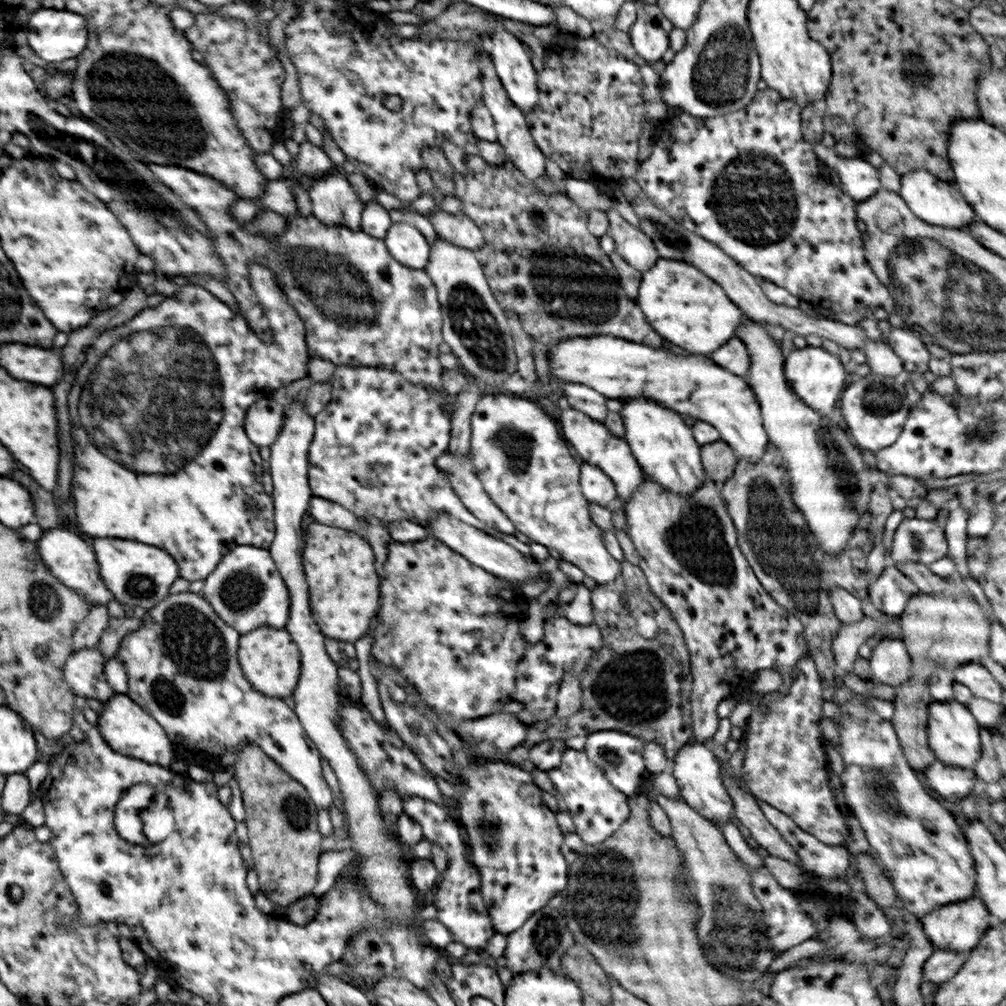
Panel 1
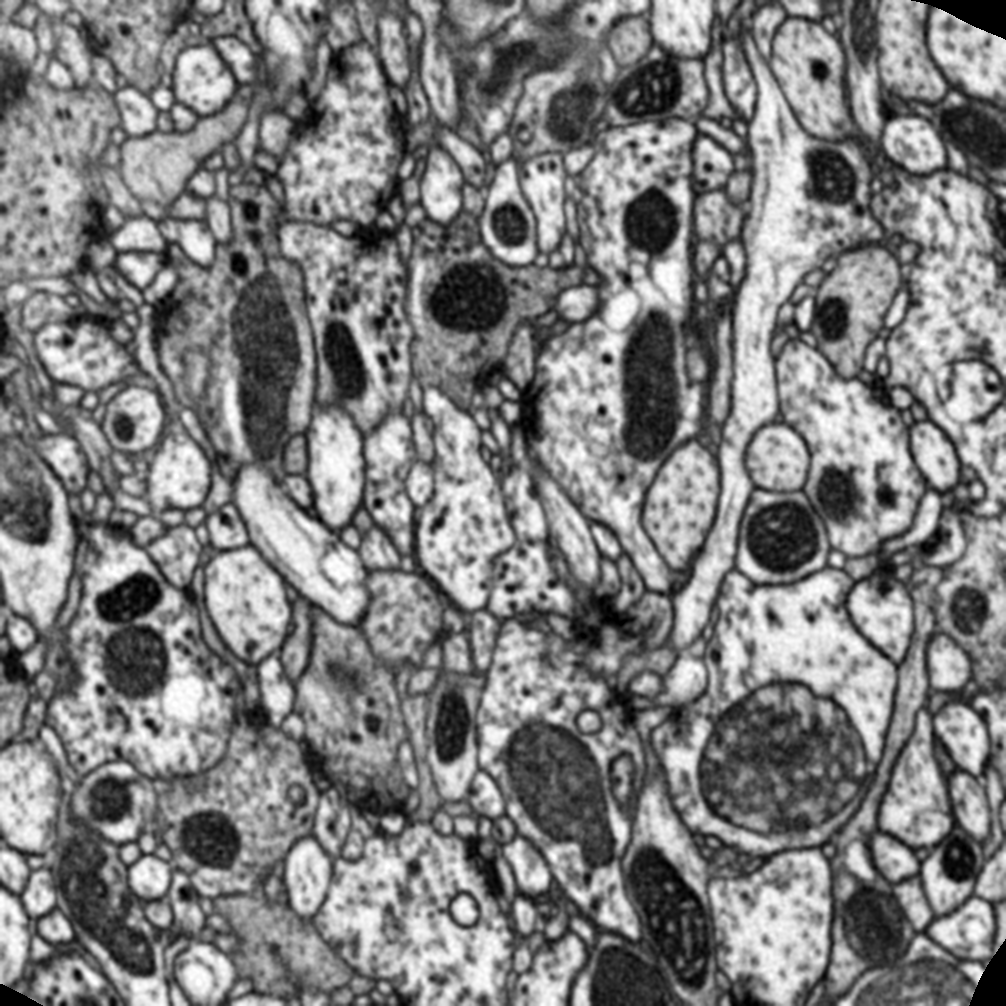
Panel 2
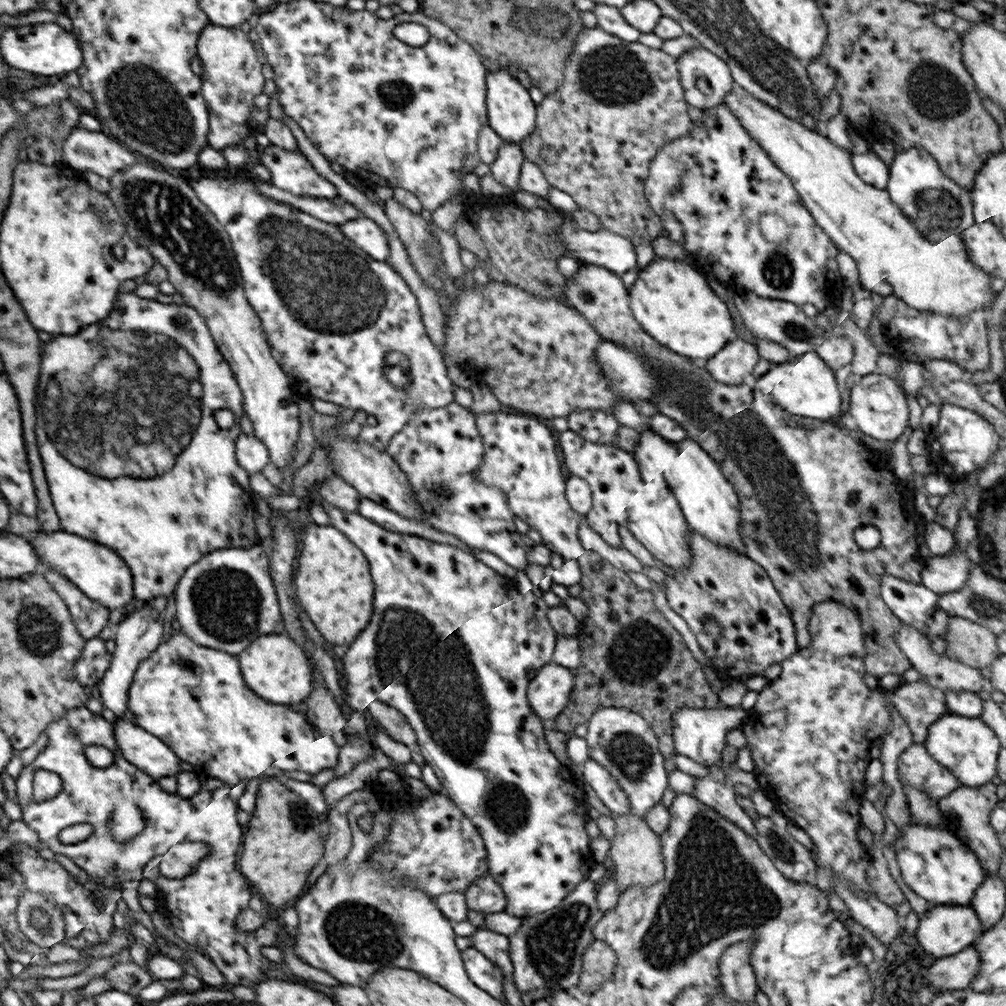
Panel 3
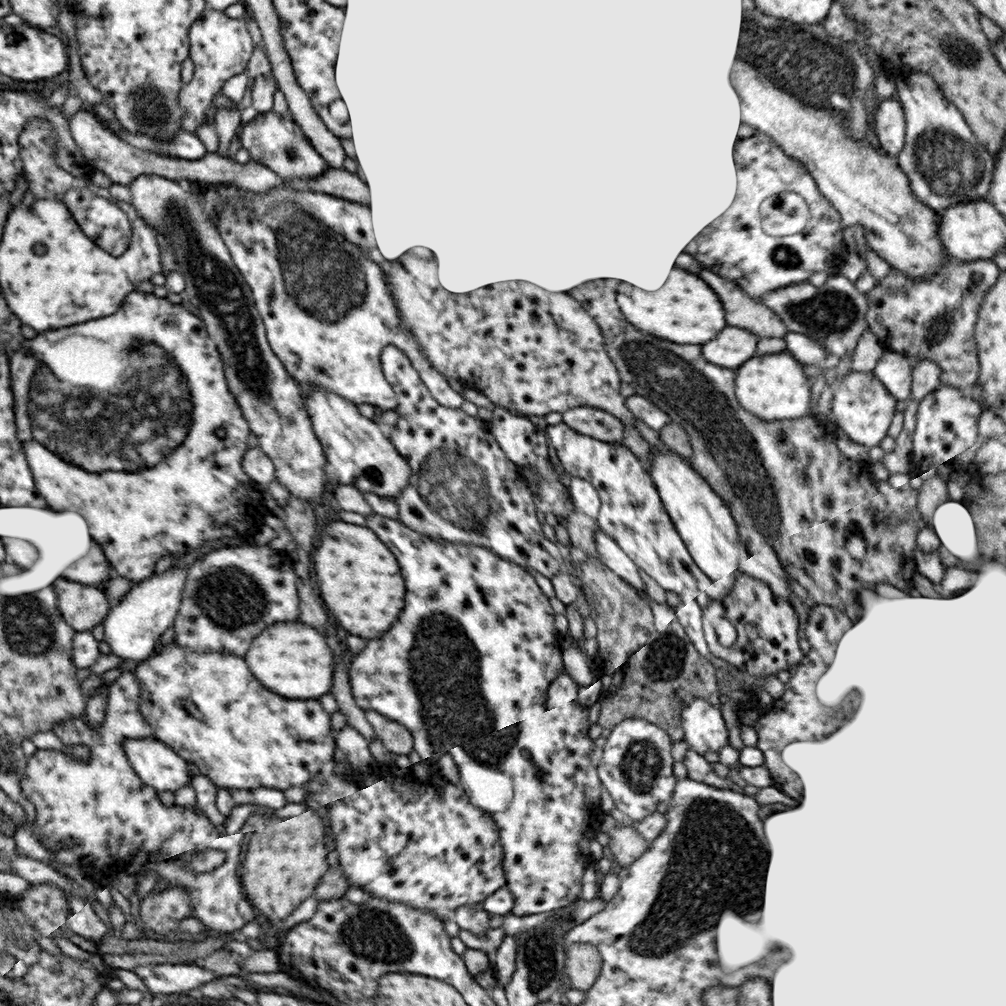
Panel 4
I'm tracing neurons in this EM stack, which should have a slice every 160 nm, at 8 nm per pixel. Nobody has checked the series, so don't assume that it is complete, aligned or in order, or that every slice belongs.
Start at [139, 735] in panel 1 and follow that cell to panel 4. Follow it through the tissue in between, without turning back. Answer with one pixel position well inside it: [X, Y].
[164, 771]

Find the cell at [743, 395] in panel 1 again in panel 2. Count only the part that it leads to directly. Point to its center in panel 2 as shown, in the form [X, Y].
[311, 555]

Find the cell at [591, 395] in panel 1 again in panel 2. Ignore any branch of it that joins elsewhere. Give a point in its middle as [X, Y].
[377, 551]

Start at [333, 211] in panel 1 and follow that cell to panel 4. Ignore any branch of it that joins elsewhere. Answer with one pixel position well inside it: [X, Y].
[279, 142]

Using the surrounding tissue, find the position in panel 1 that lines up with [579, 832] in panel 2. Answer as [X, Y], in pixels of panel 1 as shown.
[296, 246]

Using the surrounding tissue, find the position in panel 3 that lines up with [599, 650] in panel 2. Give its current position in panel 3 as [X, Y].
[343, 421]

